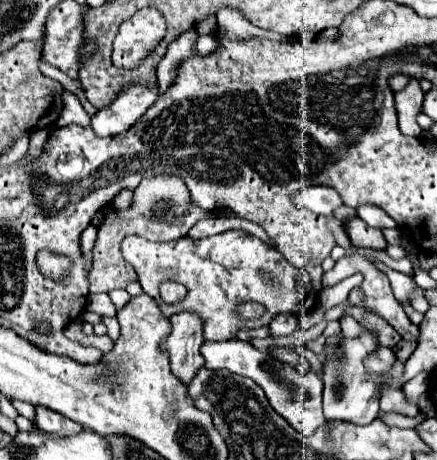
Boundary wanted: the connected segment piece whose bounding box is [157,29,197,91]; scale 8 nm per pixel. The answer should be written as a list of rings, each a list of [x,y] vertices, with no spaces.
[[[187,29],[187,33],[181,33],[175,41],[171,41],[171,45],[167,47],[167,53],[165,57],[159,61],[159,67],[157,67],[157,77],[159,77],[159,91],[165,91],[171,83],[169,77],[171,71],[175,69],[177,63],[181,63],[183,59],[195,55],[193,51],[193,41],[197,39],[197,31],[195,29]]]

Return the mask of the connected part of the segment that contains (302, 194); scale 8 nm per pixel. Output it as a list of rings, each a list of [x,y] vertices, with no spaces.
[[[308,186],[293,195],[293,203],[317,215],[333,215],[333,209],[343,201],[335,189],[327,186]]]

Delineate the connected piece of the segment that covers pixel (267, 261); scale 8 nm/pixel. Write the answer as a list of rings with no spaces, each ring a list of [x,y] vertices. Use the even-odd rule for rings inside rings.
[[[225,231],[221,235],[213,235],[213,237],[207,237],[207,239],[191,239],[191,237],[181,237],[181,239],[175,239],[175,241],[169,241],[169,243],[151,243],[147,239],[141,239],[141,237],[127,237],[123,241],[123,257],[129,261],[129,265],[133,265],[139,281],[141,281],[141,287],[143,291],[153,297],[153,301],[159,305],[159,309],[163,311],[165,317],[171,317],[175,313],[181,313],[181,311],[191,311],[195,315],[199,315],[199,319],[203,321],[203,339],[205,341],[227,341],[227,339],[235,339],[237,337],[237,331],[241,329],[257,329],[257,327],[267,327],[275,315],[279,313],[295,313],[300,315],[302,313],[313,310],[317,305],[318,293],[311,290],[311,283],[309,283],[309,275],[305,269],[299,269],[295,265],[291,265],[279,251],[275,251],[271,245],[263,243],[261,239],[253,237],[253,235],[247,235],[243,231]],[[259,269],[267,269],[281,285],[287,285],[287,293],[283,291],[277,291],[269,285],[265,285],[259,277]],[[163,281],[177,281],[177,283],[183,283],[187,287],[187,297],[181,301],[181,303],[175,303],[175,305],[165,305],[159,297],[159,283]],[[241,301],[257,301],[261,305],[265,305],[267,309],[267,317],[261,317],[261,319],[255,319],[255,321],[243,321],[239,319],[235,313],[233,313],[233,307]]]

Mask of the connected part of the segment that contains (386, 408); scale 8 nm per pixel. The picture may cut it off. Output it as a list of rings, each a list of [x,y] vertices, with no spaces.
[[[385,390],[380,399],[380,410],[384,412],[395,411],[399,414],[414,417],[419,410],[411,408],[411,403],[406,400],[406,397],[401,390]]]

